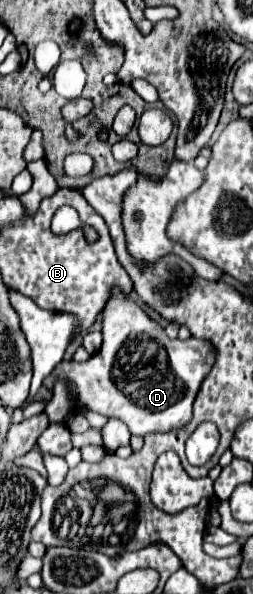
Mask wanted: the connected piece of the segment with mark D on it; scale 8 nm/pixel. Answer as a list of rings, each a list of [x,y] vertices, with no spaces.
[[[118,286],[110,288],[108,302],[102,310],[102,336],[106,336],[106,342],[102,342],[100,350],[88,362],[60,362],[44,384],[52,388],[56,378],[66,378],[74,388],[78,406],[120,418],[138,436],[186,426],[192,418],[192,404],[200,384],[216,360],[212,342],[194,336],[188,340],[168,338],[164,328]]]

